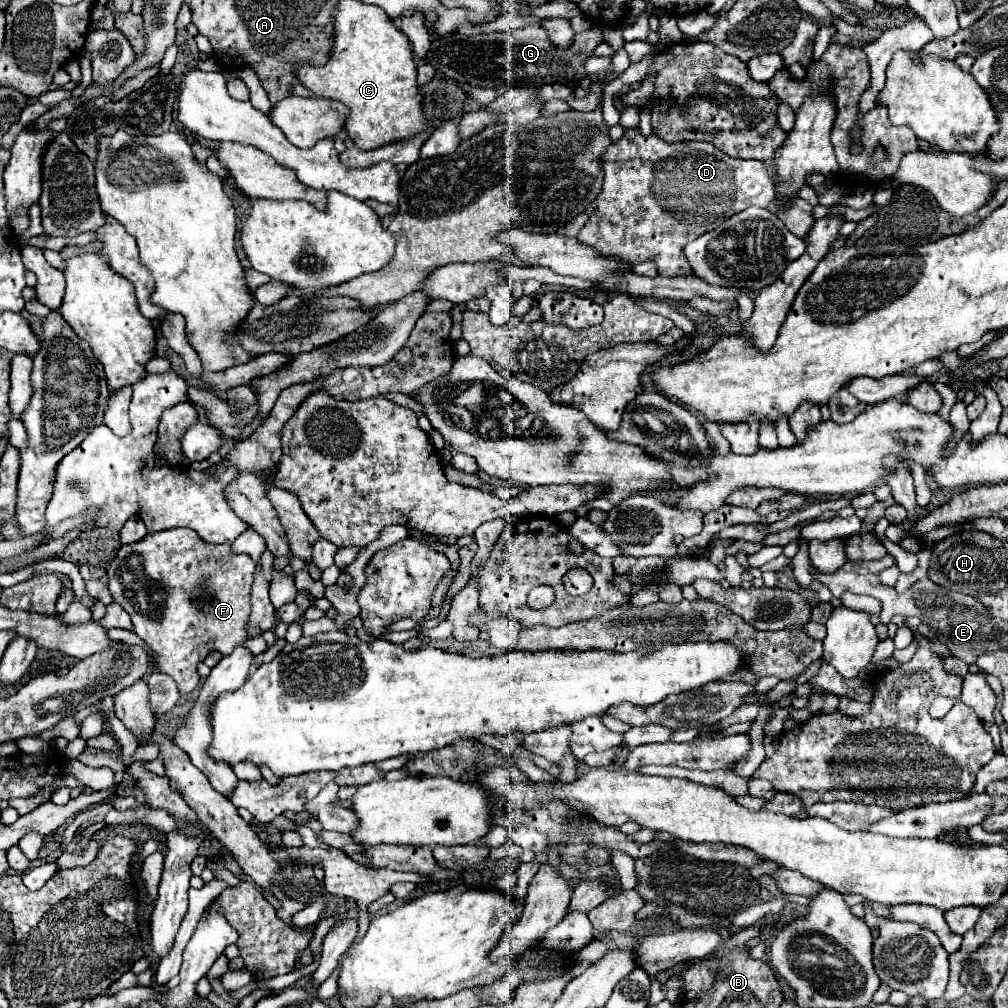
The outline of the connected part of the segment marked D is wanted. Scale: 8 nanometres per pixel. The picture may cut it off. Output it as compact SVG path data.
M630 129L624 131L624 137L618 143L610 145L600 163L606 173L602 193L584 213L574 217L574 221L568 221L558 233L578 237L588 245L602 249L602 253L622 253L622 257L630 257L634 265L656 259L658 273L666 277L690 275L690 267L682 253L688 241L708 233L750 205L770 207L774 201L774 183L764 161L730 157L706 141L666 143L658 135L644 137L638 129Z

